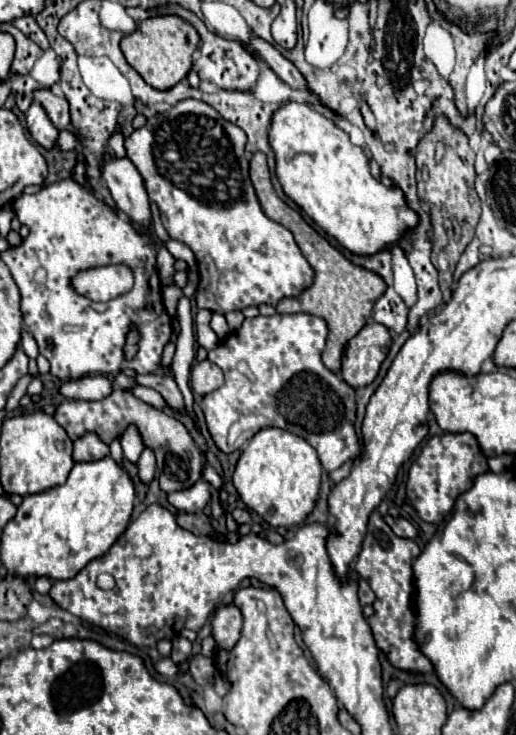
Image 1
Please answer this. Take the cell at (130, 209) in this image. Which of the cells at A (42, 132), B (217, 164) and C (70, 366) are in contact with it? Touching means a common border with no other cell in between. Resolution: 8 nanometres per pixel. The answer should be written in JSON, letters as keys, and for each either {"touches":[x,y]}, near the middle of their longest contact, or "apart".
{"A":"apart","B":{"touches":[140,177]},"C":{"touches":[133,222]}}

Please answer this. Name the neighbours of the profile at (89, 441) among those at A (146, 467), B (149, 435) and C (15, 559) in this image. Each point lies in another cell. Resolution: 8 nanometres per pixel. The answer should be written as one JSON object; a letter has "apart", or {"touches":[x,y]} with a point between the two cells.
{"A":"apart","B":{"touches":[95,432]},"C":{"touches":[93,459]}}

